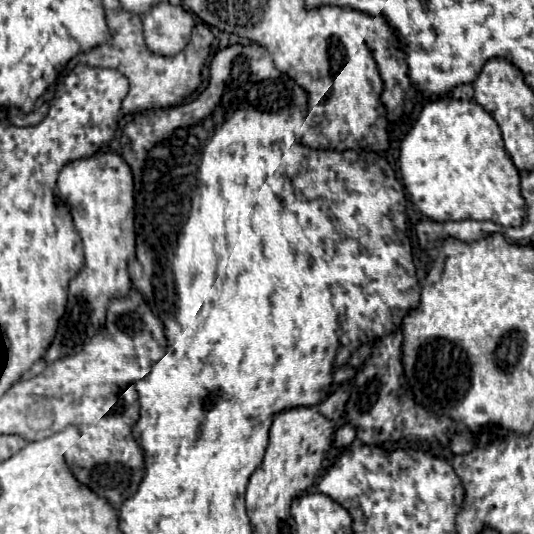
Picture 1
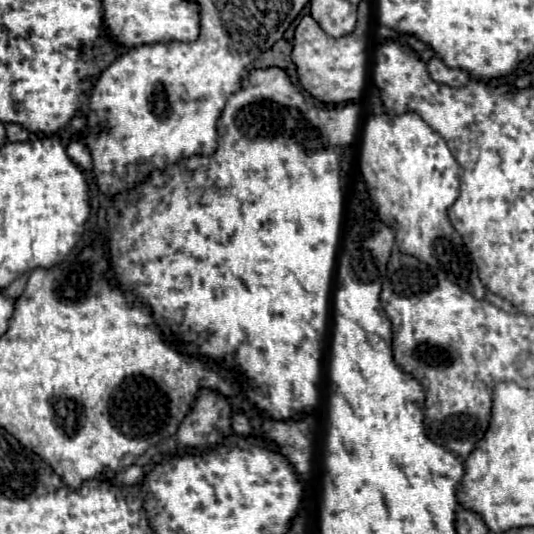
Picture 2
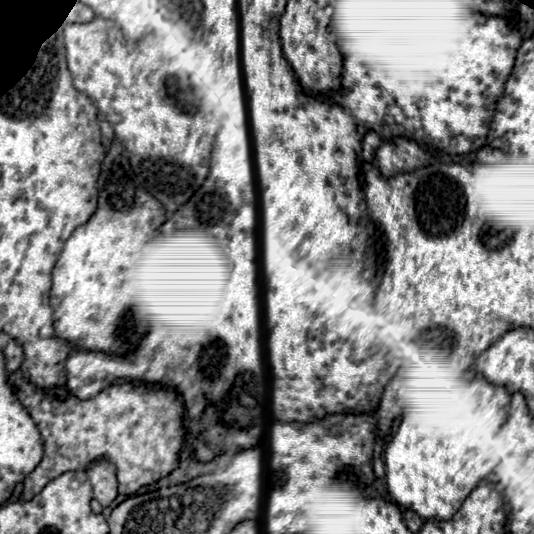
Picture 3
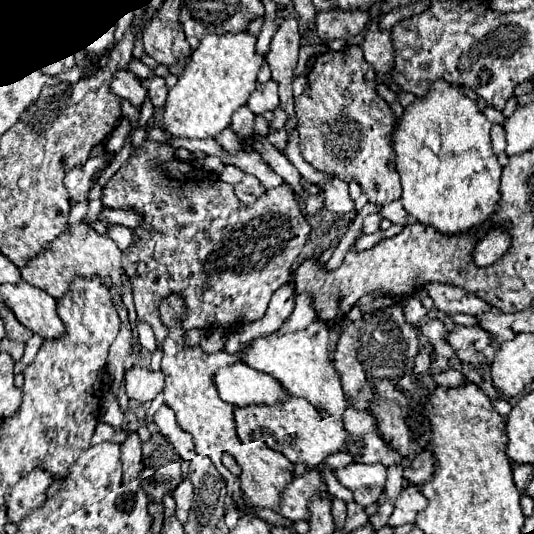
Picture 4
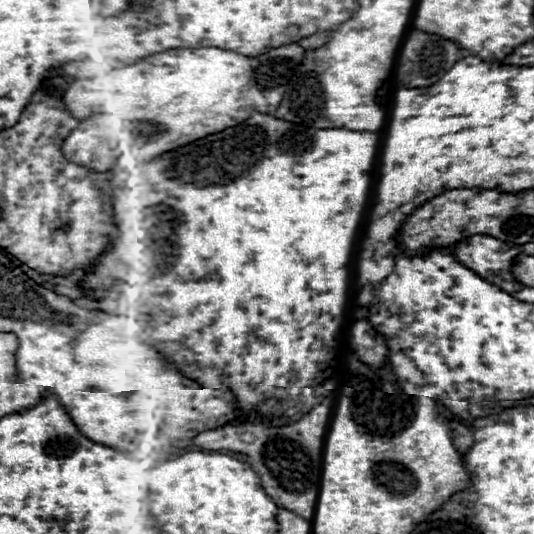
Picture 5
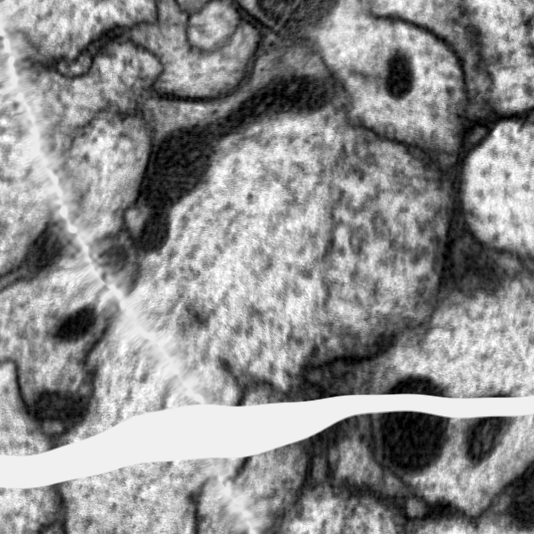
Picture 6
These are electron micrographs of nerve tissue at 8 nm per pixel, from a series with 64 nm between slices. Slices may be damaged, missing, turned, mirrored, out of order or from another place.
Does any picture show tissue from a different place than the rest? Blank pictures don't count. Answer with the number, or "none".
4

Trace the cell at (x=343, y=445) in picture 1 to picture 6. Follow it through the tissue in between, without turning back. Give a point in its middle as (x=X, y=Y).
(x=318, y=467)

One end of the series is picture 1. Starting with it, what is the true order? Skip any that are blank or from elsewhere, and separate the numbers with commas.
1, 6, 2, 3, 5

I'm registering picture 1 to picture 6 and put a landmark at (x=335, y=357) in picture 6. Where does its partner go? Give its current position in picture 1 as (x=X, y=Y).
(x=360, y=344)

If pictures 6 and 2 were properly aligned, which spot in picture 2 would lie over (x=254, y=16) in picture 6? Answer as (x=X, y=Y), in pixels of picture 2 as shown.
(x=295, y=17)

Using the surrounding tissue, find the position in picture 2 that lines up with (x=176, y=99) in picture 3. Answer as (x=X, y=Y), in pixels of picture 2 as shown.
(x=438, y=351)

